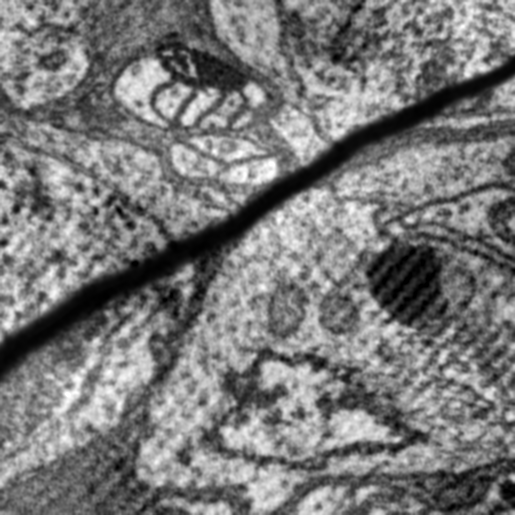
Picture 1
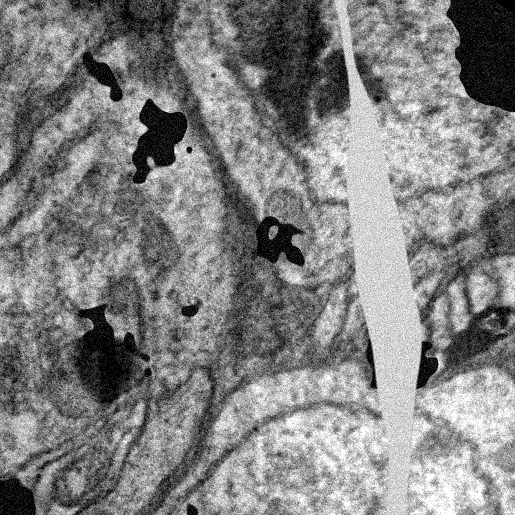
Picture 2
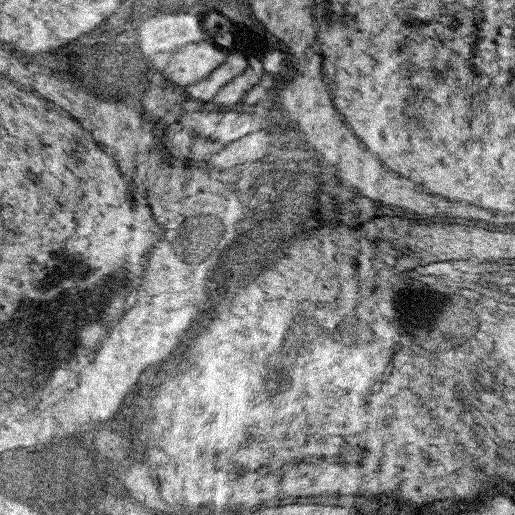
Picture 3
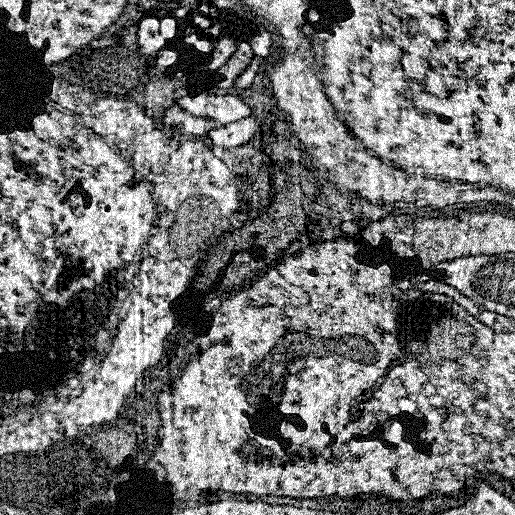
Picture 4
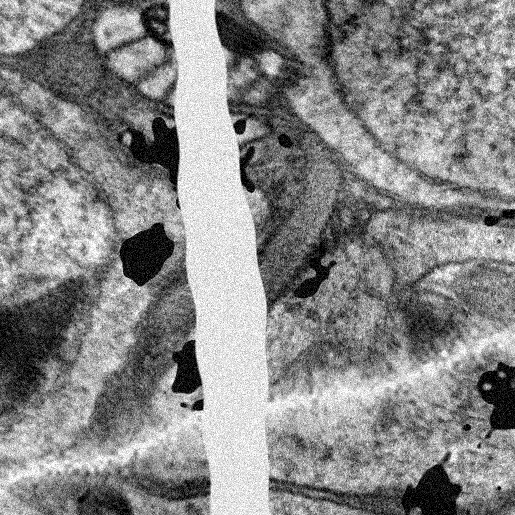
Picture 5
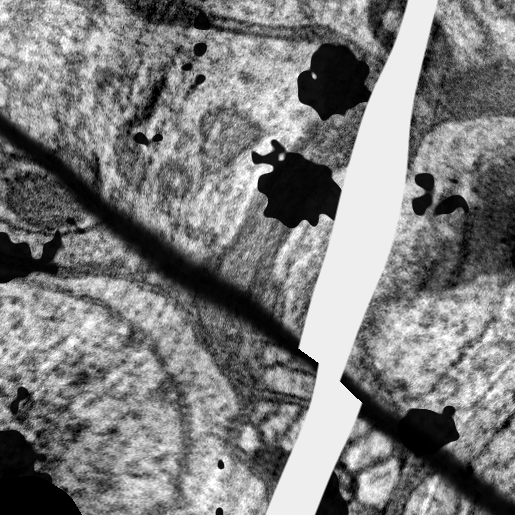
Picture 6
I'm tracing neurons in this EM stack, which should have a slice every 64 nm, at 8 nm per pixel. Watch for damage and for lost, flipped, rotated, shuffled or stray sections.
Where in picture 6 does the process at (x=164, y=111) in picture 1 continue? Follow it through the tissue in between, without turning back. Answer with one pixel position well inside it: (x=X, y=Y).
(x=375, y=447)

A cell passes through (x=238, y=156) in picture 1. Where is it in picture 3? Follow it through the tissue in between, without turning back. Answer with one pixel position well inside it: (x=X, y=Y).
(x=232, y=127)

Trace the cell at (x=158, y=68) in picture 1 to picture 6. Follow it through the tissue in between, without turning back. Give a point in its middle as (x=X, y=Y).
(x=379, y=485)

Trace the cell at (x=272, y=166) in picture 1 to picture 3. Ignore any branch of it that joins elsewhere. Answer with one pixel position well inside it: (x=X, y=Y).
(x=256, y=146)

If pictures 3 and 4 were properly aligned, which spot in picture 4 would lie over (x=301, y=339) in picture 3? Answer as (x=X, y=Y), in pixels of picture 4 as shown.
(x=292, y=347)

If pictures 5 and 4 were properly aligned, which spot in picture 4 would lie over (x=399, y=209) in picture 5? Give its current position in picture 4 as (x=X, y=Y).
(x=401, y=216)

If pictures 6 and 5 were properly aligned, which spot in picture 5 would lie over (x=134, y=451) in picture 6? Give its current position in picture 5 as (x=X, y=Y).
(x=359, y=39)

